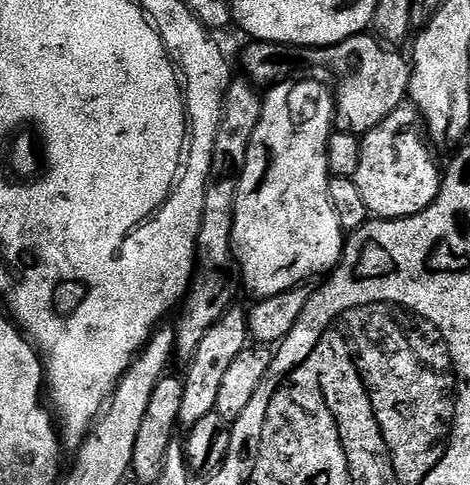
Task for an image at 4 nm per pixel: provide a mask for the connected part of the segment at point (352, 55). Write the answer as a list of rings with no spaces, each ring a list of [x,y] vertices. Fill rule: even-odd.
[[[363,32],[355,38],[349,38],[339,46],[327,46],[325,48],[303,49],[301,46],[285,46],[279,42],[260,42],[257,40],[249,43],[251,46],[242,54],[242,70],[249,81],[259,88],[276,86],[280,82],[288,82],[297,79],[305,70],[327,70],[338,77],[338,86],[334,90],[334,124],[337,133],[364,135],[376,124],[388,120],[396,108],[400,108],[407,101],[410,92],[410,67],[411,63],[397,49],[383,44],[377,37]]]

